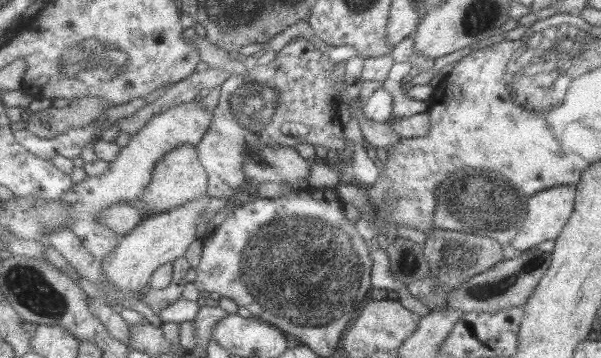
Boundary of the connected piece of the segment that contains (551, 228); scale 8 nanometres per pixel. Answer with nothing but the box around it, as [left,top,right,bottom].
[509,185,575,252]

